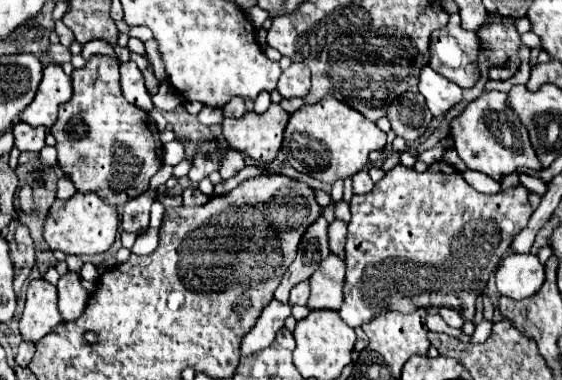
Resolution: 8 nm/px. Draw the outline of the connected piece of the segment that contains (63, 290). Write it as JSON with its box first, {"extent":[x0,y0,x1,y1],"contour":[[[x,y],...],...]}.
{"extent":[57,271,89,321],"contour":[[[67,271],[65,275],[61,275],[57,283],[57,291],[59,291],[59,311],[63,319],[75,321],[83,313],[89,301],[89,293],[81,285],[81,275]]]}

